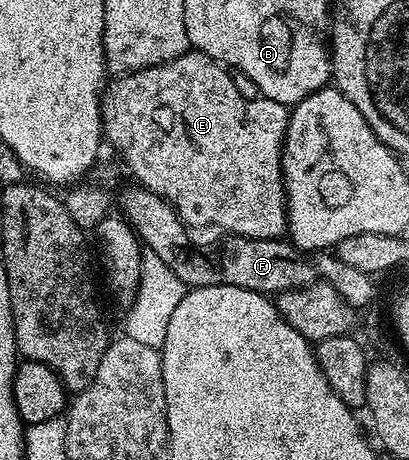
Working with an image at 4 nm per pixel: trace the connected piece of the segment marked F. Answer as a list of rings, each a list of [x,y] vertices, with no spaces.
[[[133,186],[122,191],[126,222],[138,236],[143,248],[161,259],[187,288],[239,287],[258,291],[267,297],[277,297],[281,291],[309,287],[315,282],[313,262],[285,238],[246,239],[243,235],[230,235],[227,238],[226,255],[221,255],[218,251],[201,251],[198,247],[190,247],[191,232],[173,205],[144,186]]]

